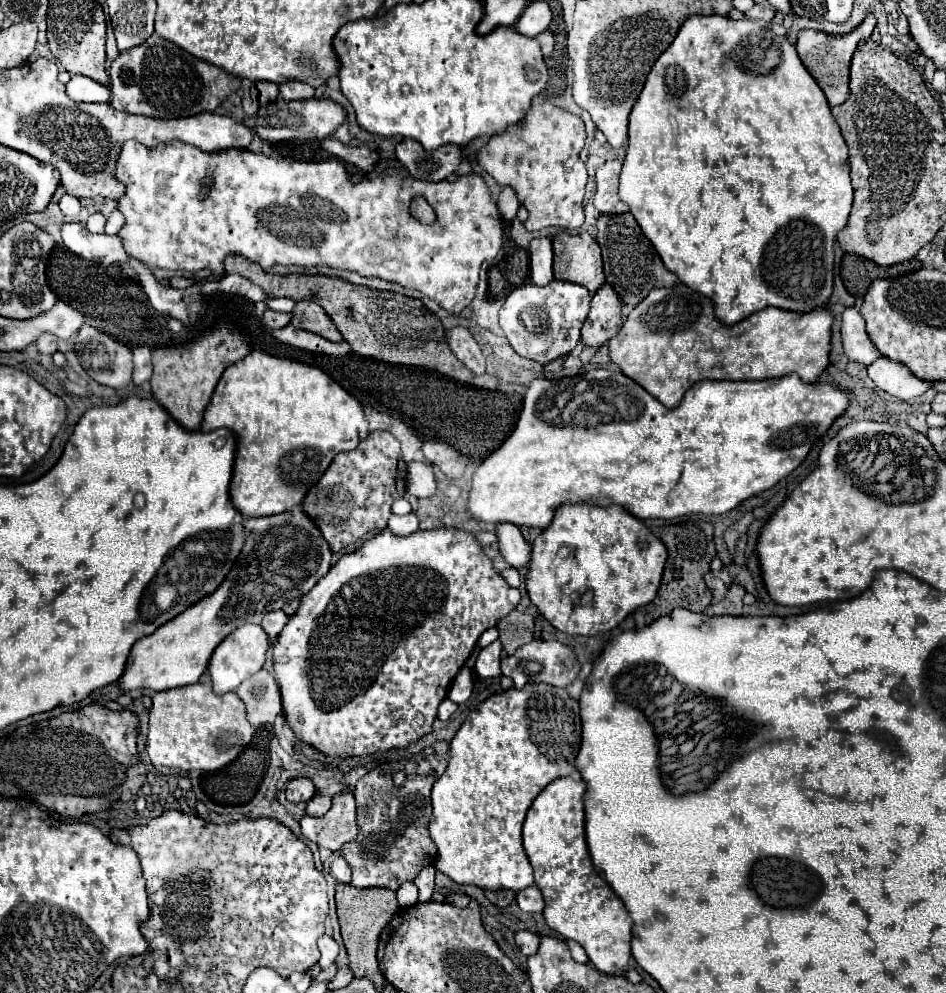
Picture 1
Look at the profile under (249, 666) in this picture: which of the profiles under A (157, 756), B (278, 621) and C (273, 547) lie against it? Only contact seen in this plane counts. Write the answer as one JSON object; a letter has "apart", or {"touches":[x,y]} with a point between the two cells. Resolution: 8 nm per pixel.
{"A":{"touches":[213,689]},"B":{"touches":[266,632]},"C":{"touches":[227,636]}}

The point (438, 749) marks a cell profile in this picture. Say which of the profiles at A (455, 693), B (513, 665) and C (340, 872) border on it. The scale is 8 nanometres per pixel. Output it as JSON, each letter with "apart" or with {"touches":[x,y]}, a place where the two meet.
{"A":"apart","B":"apart","C":{"touches":[349,867]}}

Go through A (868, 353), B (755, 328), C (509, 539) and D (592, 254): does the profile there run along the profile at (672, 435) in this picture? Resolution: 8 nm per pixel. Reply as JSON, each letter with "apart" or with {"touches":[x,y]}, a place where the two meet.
{"A":"apart","B":{"touches":[708,379]},"C":{"touches":[510,523]},"D":"apart"}

